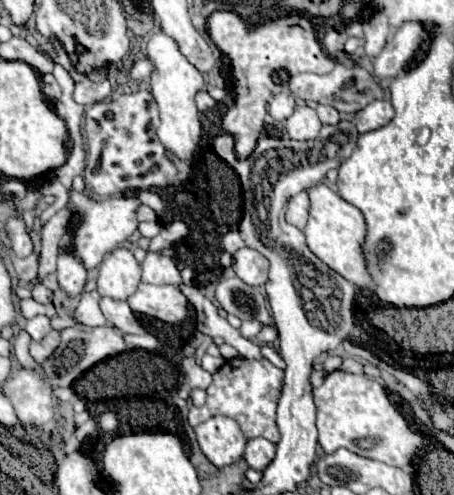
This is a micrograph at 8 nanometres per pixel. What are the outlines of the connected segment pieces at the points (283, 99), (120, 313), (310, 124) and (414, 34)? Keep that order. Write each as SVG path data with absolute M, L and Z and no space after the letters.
M276 94L270 100L270 116L276 120L286 120L292 114L294 106L296 106L296 102L294 102L292 94Z
M104 296L104 298L100 300L100 310L102 310L102 314L106 316L106 320L108 320L112 326L120 328L124 334L144 334L144 328L138 324L138 320L136 320L136 316L132 314L128 302L124 302L124 300L114 300L114 298Z
M296 106L294 114L286 120L286 132L290 134L292 140L310 140L320 134L320 120L316 110L310 106Z
M408 22L396 30L396 34L386 42L384 50L374 60L374 76L380 80L394 78L406 64L414 58L414 52L420 48L426 38L426 30L420 22Z

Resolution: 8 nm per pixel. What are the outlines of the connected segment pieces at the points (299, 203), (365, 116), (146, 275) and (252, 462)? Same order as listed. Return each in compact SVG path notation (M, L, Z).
M302 190L300 194L290 198L288 210L286 210L286 220L292 226L302 230L306 226L306 220L308 220L308 210L310 210L310 198L308 198L308 192Z
M374 100L356 112L354 124L356 124L358 132L364 134L370 130L382 128L384 124L388 124L392 120L392 116L394 116L394 110L392 110L392 104L388 100Z
M148 252L142 262L142 282L150 284L180 284L180 272L170 256L162 252Z
M252 438L252 440L248 440L244 460L248 462L250 468L262 472L272 462L274 454L276 454L276 444L272 444L266 438Z

